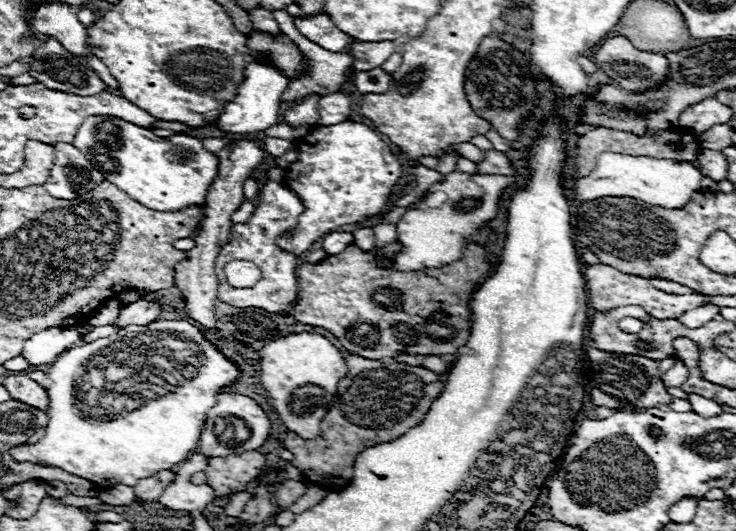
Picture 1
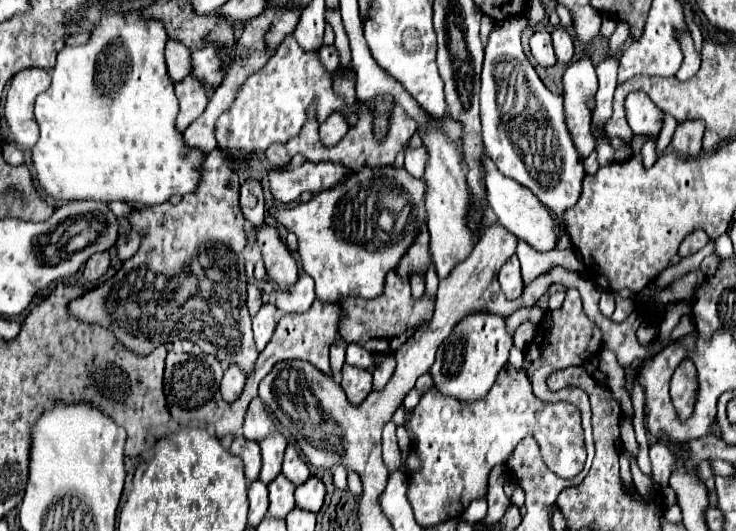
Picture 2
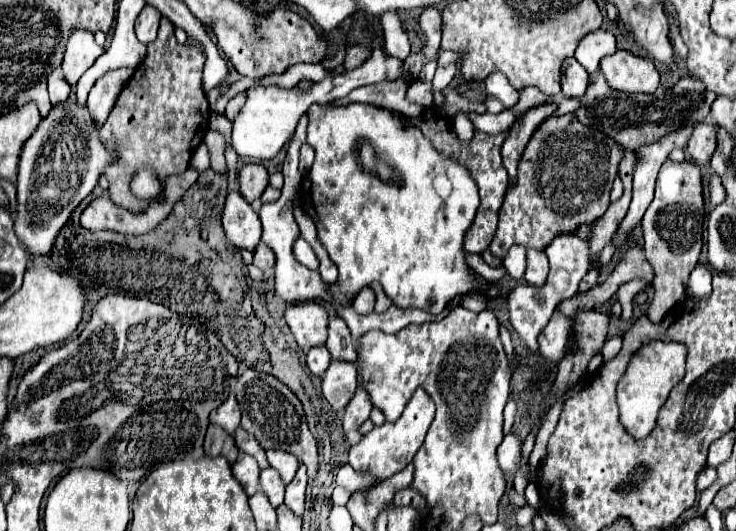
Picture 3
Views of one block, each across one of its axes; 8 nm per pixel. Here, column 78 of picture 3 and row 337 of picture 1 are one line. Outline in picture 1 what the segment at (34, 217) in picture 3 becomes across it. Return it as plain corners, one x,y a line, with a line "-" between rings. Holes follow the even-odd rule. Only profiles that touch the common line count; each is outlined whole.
156,320
148,326
130,326
130,328
124,328
116,334
116,338
108,336
108,338
100,338
96,340
94,344
82,344
82,346
74,346
66,352
62,352
58,356
58,360
52,364
52,368
48,370
48,378
50,378
50,384
46,386
46,392
48,392
48,424
46,424
46,434
40,442
36,444
20,444
20,446
14,446
8,450
8,454
16,460
16,462
32,462
32,464
38,464
38,466
48,466
48,468
60,468
68,474
74,474
74,476
80,476
80,478
86,478
90,480
94,486
116,486
116,484
124,484
124,486
134,486
138,480
142,478
148,478
148,476
154,476
156,472
160,470
168,470
168,468
174,468
176,464
184,462
192,452
194,448
198,446
198,440
200,440
200,430
204,426
204,420
206,420
206,412
216,404
216,394
218,390
226,388
230,382
238,380
240,372
238,368
228,362
202,334
198,328
194,328
192,324
184,322
184,320

